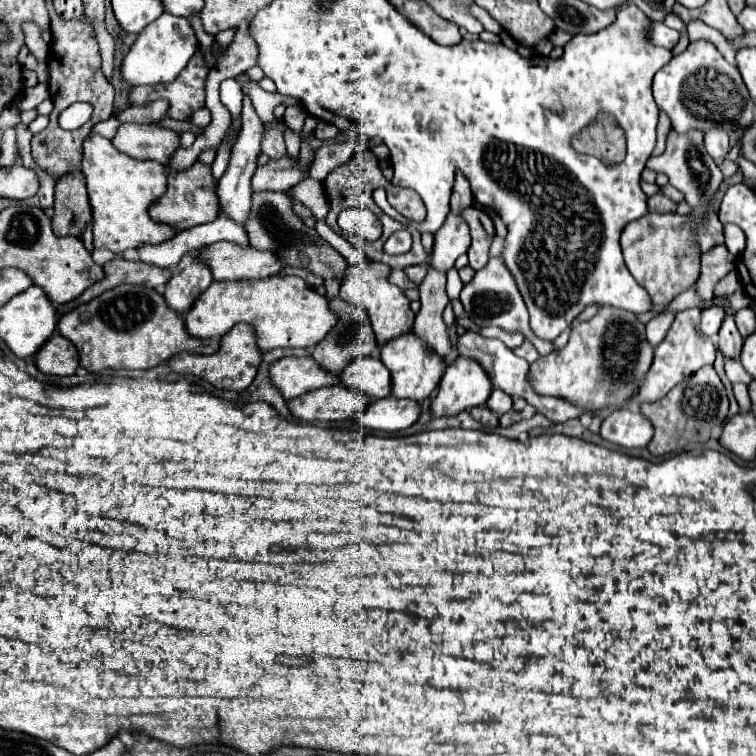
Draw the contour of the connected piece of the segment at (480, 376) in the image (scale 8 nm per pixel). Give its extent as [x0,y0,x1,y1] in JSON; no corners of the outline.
[431,359,491,417]

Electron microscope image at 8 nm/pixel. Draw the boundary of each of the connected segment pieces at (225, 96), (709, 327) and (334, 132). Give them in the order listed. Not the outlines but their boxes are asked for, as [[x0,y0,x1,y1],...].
[[220,78,243,130],[701,307,725,337],[313,121,339,139]]

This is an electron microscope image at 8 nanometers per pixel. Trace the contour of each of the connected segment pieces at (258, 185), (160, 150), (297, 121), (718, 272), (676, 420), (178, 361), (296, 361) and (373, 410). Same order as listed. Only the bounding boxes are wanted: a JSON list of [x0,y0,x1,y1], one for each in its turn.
[[251,157,307,191],[113,123,179,165],[283,106,306,133],[695,245,737,301],[641,367,729,455],[169,323,261,391],[269,357,339,401],[355,399,419,431]]

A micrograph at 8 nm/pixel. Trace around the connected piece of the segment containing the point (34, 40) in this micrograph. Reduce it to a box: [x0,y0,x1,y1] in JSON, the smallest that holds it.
[23,23,49,61]

